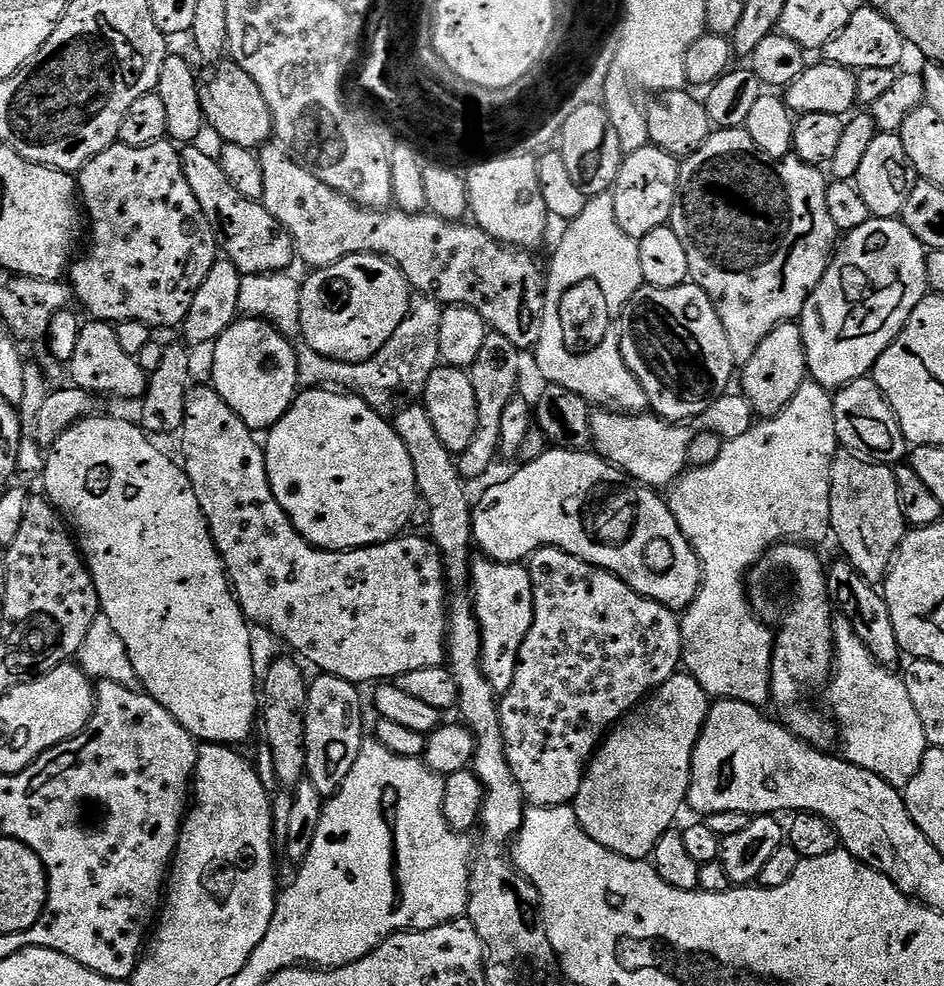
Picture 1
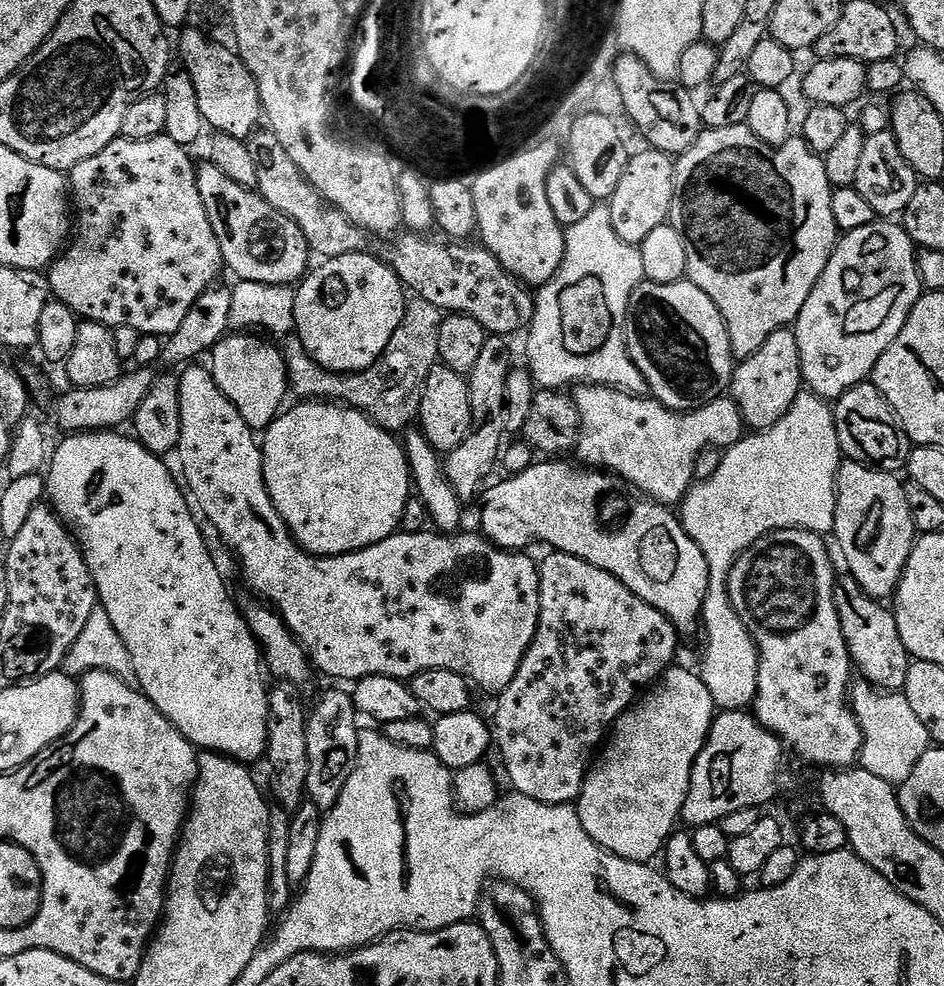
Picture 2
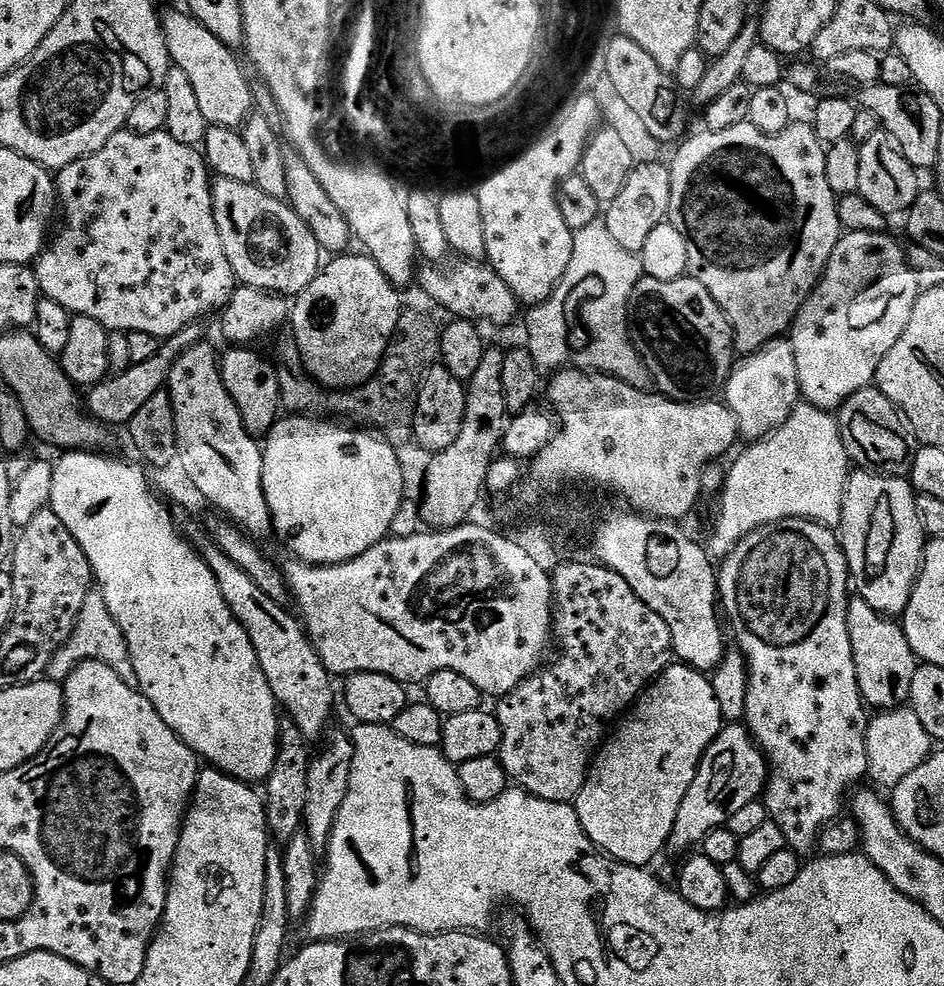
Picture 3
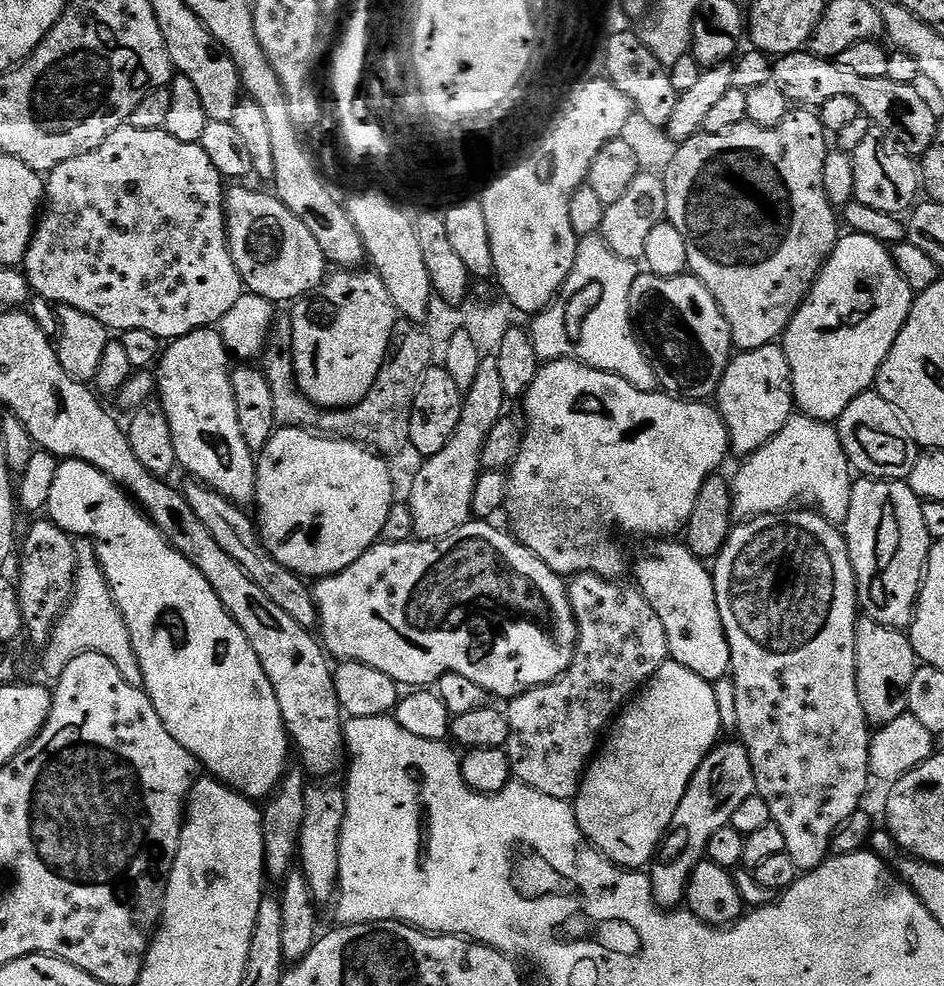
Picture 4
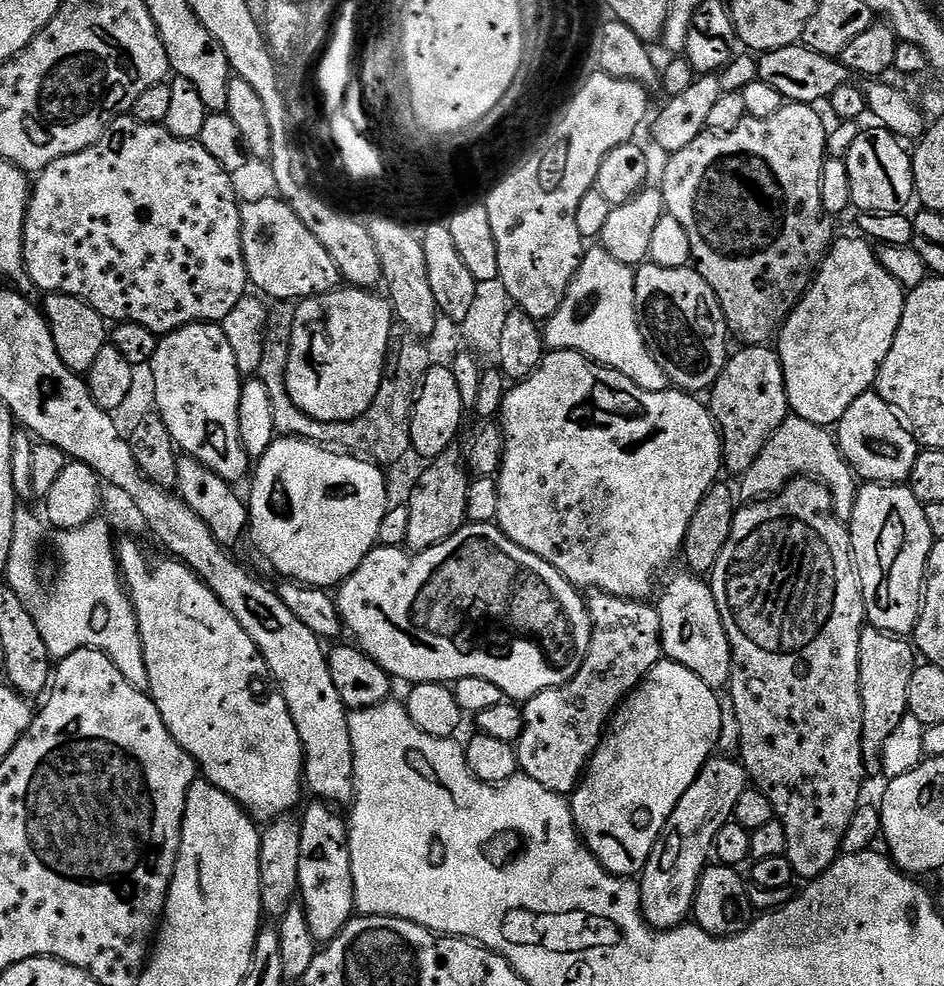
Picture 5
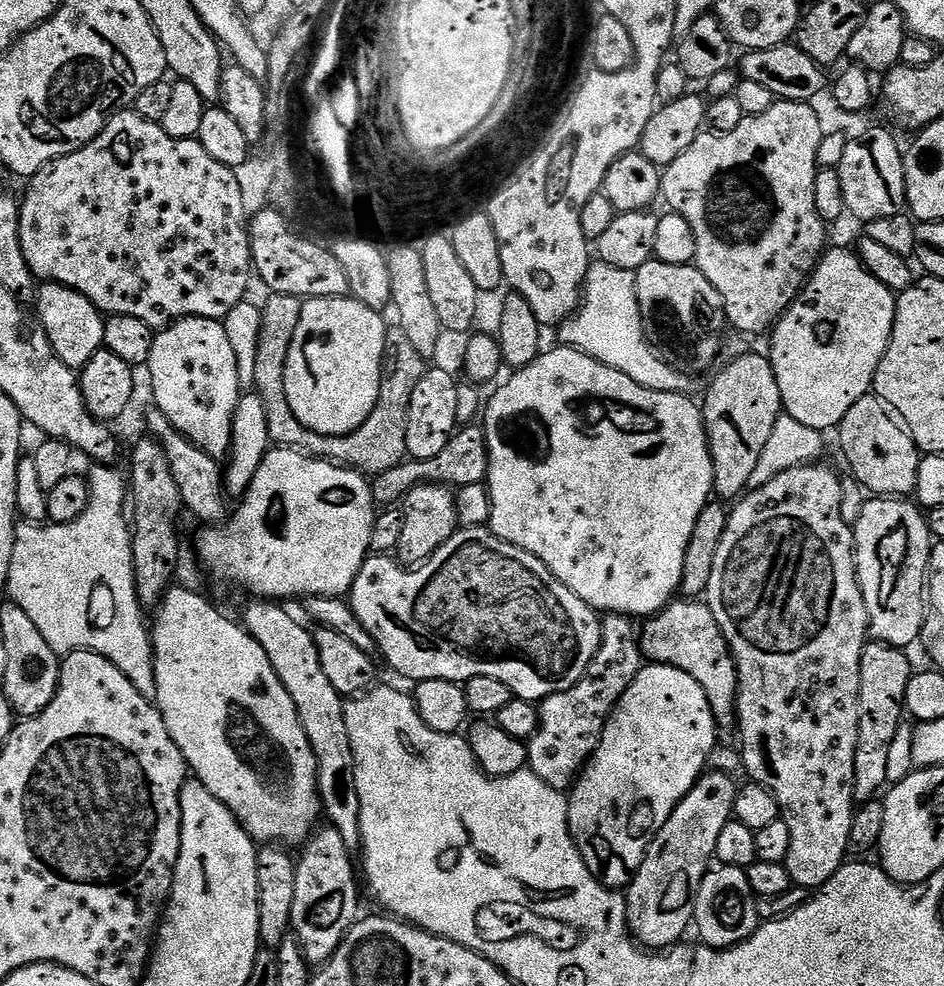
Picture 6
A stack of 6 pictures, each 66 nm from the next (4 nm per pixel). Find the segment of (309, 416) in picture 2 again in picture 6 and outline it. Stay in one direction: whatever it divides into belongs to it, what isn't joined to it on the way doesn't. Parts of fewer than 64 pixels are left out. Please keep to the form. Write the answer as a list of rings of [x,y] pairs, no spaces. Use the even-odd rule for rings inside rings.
[[[276,446],[264,455],[258,474],[254,474],[239,504],[240,509],[237,512],[235,509],[227,522],[205,527],[196,540],[196,552],[214,579],[229,580],[240,588],[248,588],[249,597],[273,602],[288,602],[284,600],[292,600],[295,596],[344,598],[351,593],[370,555],[378,515],[369,477],[363,472]]]

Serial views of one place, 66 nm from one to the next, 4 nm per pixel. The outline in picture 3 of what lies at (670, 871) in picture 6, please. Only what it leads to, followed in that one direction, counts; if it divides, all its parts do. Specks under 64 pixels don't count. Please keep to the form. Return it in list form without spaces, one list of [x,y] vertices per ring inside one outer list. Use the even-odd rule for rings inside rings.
[[[732,722],[721,728],[701,758],[694,782],[690,782],[686,798],[682,798],[682,806],[678,806],[678,818],[674,818],[674,830],[667,847],[687,853],[692,850],[687,848],[703,845],[711,828],[727,825],[729,818],[738,814],[742,806],[761,799],[768,774],[768,762],[743,723]]]

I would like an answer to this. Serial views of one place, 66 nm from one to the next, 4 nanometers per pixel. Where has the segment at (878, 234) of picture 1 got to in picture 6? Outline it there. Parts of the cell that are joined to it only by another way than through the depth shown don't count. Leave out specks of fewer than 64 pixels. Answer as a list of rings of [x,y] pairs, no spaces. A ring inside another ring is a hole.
[[[831,248],[821,255],[815,272],[809,276],[799,296],[784,311],[770,332],[770,359],[778,378],[783,411],[802,422],[802,426],[817,430],[839,429],[842,418],[850,414],[850,406],[873,391],[876,371],[890,346],[896,317],[897,293],[882,286],[878,278],[868,273],[855,251],[843,252],[840,248]]]

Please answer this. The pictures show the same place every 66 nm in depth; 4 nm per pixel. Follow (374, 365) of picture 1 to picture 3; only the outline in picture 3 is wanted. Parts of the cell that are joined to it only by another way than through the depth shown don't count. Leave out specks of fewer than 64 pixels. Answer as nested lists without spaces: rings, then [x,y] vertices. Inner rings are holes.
[[[401,311],[396,335],[389,343],[384,363],[365,384],[351,390],[329,390],[312,379],[302,362],[296,337],[291,334],[281,335],[280,345],[276,348],[276,356],[274,355],[276,373],[280,379],[281,405],[289,413],[298,416],[314,416],[318,420],[339,418],[341,421],[363,426],[379,434],[393,448],[403,449],[403,444],[411,445],[414,440],[414,414],[420,397],[420,385],[424,383],[428,369],[437,363],[441,331],[441,325],[436,325],[430,317],[423,316],[420,312]]]

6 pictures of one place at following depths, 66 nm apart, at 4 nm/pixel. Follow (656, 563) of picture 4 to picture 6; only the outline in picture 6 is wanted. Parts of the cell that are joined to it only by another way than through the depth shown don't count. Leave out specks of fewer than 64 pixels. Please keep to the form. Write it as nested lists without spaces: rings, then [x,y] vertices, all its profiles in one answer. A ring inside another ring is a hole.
[[[681,599],[673,602],[655,618],[643,625],[640,637],[640,651],[645,661],[654,664],[669,664],[681,668],[702,690],[706,690],[706,698],[714,714],[717,725],[721,729],[737,723],[736,718],[736,662],[728,648],[726,638],[718,626],[707,603],[695,599]]]

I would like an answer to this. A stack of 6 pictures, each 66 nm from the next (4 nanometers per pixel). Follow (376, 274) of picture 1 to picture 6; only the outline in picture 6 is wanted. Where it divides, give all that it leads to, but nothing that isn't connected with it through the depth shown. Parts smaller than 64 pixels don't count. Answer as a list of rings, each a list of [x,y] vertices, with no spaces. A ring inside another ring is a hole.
[[[351,295],[304,301],[302,318],[298,318],[298,330],[294,330],[294,342],[290,342],[290,354],[286,358],[286,370],[282,381],[286,386],[286,402],[290,402],[290,410],[294,410],[294,416],[298,418],[298,422],[302,422],[302,426],[306,426],[323,436],[345,436],[358,430],[362,426],[362,422],[366,422],[366,418],[370,418],[370,414],[378,402],[380,378],[384,366],[384,347],[386,346],[386,338],[390,334],[390,328],[384,325],[384,320],[380,316],[383,315],[377,309],[358,302]]]

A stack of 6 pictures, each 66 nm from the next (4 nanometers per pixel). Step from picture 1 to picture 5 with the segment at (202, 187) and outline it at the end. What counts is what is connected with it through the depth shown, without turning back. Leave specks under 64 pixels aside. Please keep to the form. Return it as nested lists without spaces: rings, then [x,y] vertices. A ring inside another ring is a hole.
[[[273,198],[244,204],[240,217],[244,261],[253,289],[261,288],[256,290],[265,297],[273,296],[271,299],[276,302],[303,302],[341,287],[340,271],[334,266],[334,258],[326,254],[326,244],[318,242],[318,238],[302,226],[302,218],[294,214],[285,200]]]

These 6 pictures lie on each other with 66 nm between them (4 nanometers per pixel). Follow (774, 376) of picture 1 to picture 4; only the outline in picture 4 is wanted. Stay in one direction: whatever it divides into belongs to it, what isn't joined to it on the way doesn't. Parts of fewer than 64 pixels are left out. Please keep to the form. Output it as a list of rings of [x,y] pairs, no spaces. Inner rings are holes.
[[[779,343],[767,344],[758,350],[740,352],[728,361],[726,374],[714,397],[715,407],[728,431],[731,451],[747,458],[765,448],[788,425],[794,415],[790,362]]]

